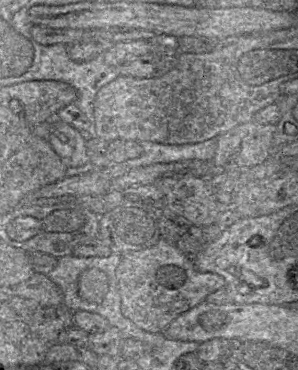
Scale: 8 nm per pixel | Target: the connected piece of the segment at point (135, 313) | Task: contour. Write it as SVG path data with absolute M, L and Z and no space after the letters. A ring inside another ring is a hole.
M162 238L151 247L122 254L116 269L116 279L123 315L149 333L162 333L179 315L204 302L209 294L225 287L223 277L210 272L199 272L194 262L187 258L175 244Z

